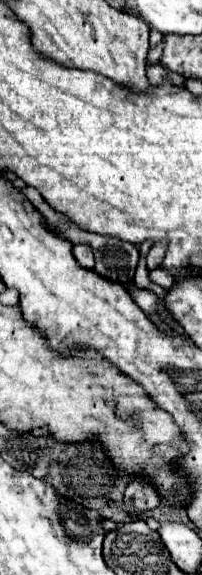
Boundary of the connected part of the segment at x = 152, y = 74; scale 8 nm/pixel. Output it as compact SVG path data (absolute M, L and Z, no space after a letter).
M155 64L155 66L147 66L147 78L153 86L161 86L165 82L171 82L173 86L185 86L185 78L177 72L171 72L169 68Z

